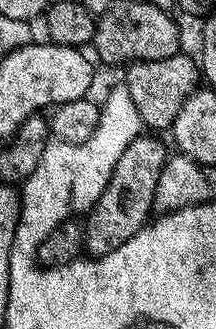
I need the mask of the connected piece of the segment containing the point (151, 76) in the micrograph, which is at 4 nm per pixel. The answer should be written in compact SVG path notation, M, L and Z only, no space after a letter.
M178 54L171 58L159 58L158 60L136 60L135 63L124 69L125 84L123 84L123 91L131 98L131 102L135 102L135 110L139 110L139 118L146 129L172 129L173 119L179 114L183 102L187 100L192 92L197 90L199 86L199 81L197 81L197 78L199 80L198 61L196 59L193 61L191 57L185 55Z

